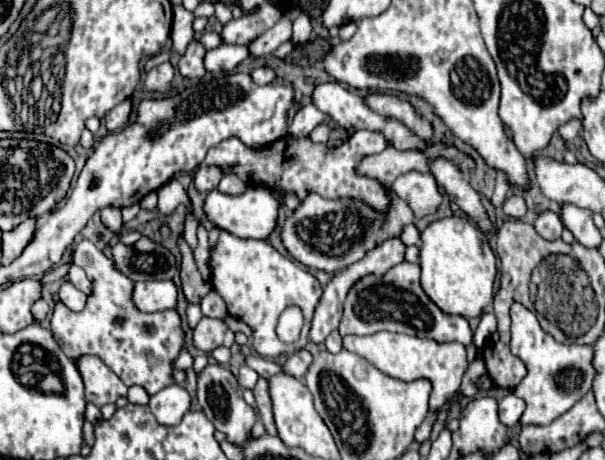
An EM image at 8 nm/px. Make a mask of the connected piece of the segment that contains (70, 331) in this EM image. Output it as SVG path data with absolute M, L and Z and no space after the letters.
M81 240L75 246L73 262L85 270L93 290L81 312L69 310L61 301L57 301L53 308L51 332L65 356L71 360L85 354L99 356L125 386L143 386L149 396L157 394L165 386L171 386L175 382L173 362L185 344L185 330L177 310L153 314L141 312L133 304L133 282L123 276L89 240Z

